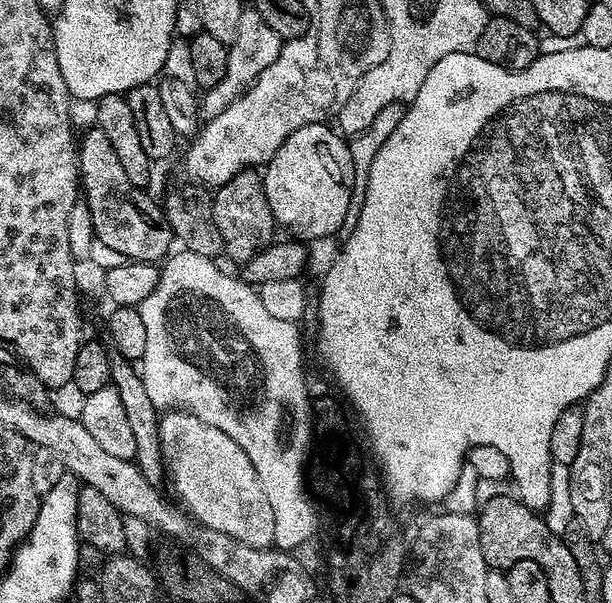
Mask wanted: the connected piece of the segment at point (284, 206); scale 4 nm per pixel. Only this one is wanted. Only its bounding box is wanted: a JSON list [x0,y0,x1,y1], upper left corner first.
[262,122,354,244]

